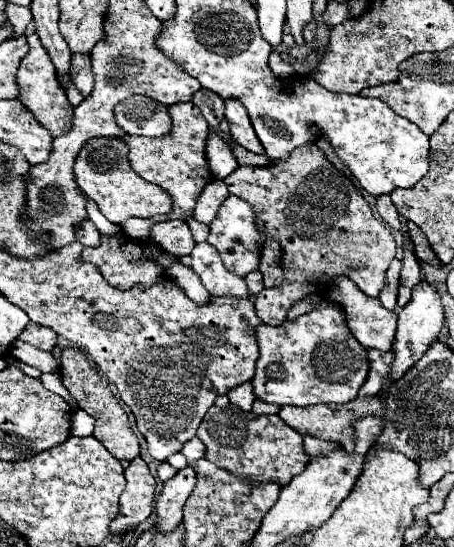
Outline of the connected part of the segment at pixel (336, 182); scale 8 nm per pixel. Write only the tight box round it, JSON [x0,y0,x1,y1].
[225,141,397,325]

